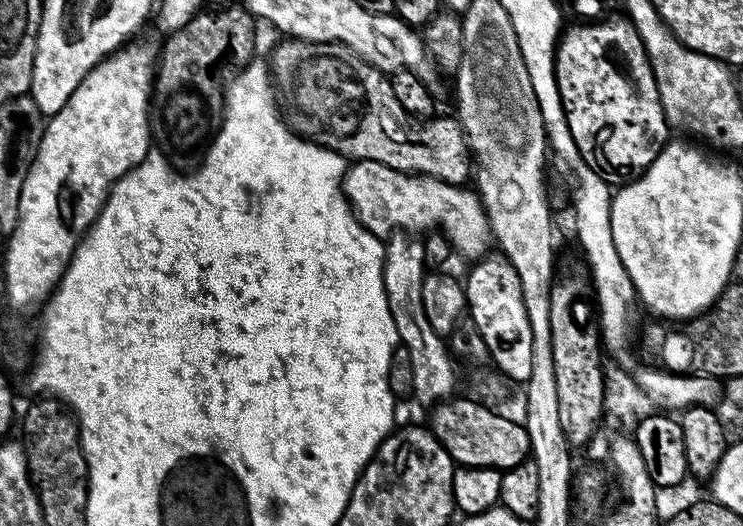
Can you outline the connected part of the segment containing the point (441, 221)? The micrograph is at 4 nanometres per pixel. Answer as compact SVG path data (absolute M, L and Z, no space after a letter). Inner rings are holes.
M358 160L345 171L342 177L342 191L360 227L371 232L373 236L387 238L397 230L412 234L417 231L415 228L432 228L428 230L444 228L440 229L443 235L450 241L453 249L457 253L461 252L468 259L468 262L476 262L487 257L489 255L488 247L494 244L491 222L488 220L479 195L471 187L447 184L432 176L399 172L382 162Z

